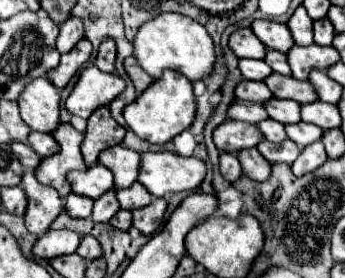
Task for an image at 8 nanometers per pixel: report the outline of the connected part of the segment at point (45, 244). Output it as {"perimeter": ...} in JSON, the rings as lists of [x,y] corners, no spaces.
{"perimeter":[[[47,230],[41,234],[33,246],[33,254],[37,258],[55,258],[63,254],[73,254],[79,246],[79,234],[73,230]]]}

